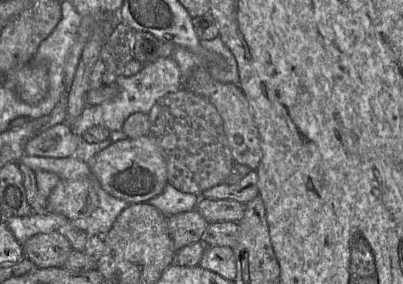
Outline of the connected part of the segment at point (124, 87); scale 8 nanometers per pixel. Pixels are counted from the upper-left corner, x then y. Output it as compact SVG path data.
M171 57L158 58L151 64L143 65L133 76L119 76L115 84L119 91L113 99L94 106L85 106L80 116L71 124L71 129L76 135L82 137L83 133L93 126L105 127L110 131L122 131L125 120L131 114L135 112L149 114L158 99L182 88L179 66Z

